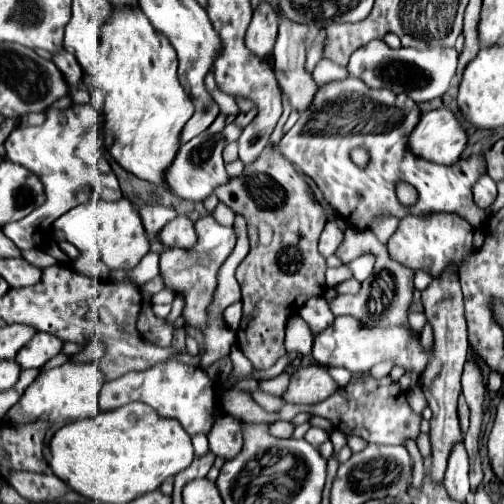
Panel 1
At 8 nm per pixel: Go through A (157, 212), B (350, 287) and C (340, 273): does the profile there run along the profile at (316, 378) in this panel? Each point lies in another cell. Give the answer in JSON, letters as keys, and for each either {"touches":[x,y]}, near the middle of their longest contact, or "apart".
{"A":"apart","B":"apart","C":"apart"}

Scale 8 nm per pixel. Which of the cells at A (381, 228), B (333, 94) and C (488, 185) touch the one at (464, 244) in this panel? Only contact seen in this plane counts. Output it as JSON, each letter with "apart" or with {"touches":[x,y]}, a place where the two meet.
{"A":{"touches":[394,231]},"B":{"touches":[441,212]},"C":"apart"}

